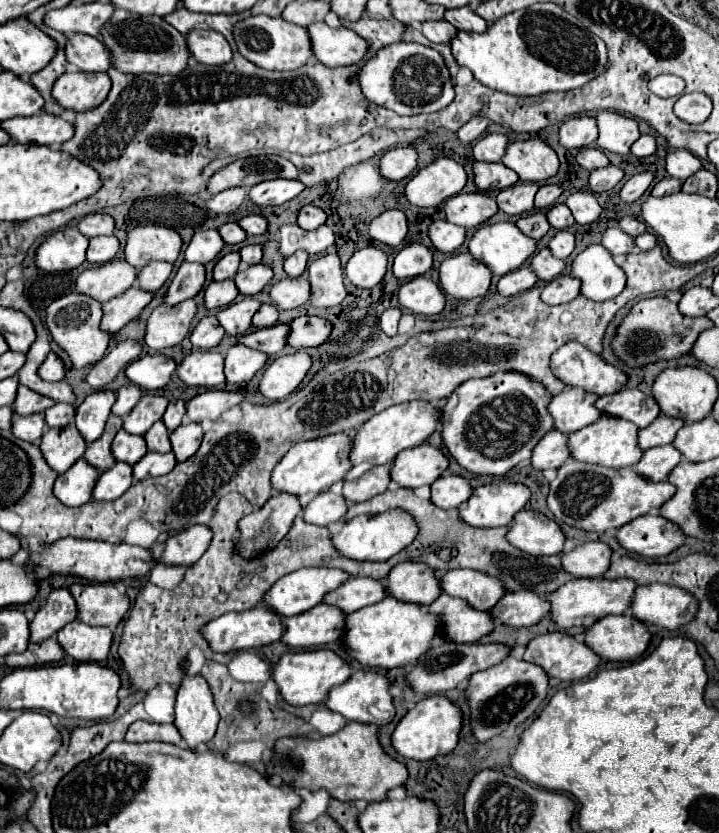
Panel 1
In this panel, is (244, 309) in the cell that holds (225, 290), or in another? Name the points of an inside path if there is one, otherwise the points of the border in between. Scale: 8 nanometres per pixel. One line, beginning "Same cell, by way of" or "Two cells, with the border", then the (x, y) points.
Two cells, with the border (216, 311), (226, 308), (227, 306), (229, 306), (229, 304), (236, 302), (236, 299), (241, 297)

